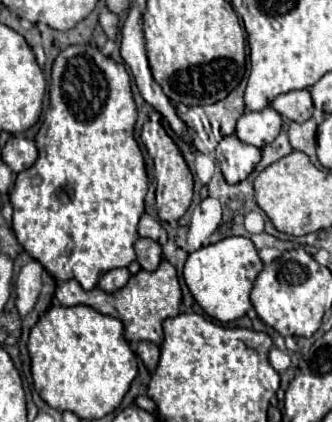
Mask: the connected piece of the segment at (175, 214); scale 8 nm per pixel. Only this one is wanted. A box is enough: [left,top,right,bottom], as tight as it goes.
[141,121,193,222]

